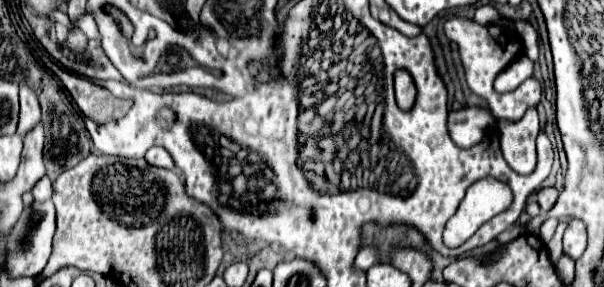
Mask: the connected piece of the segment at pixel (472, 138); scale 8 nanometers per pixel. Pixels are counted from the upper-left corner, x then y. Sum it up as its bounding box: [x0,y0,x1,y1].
[448,108,494,148]

